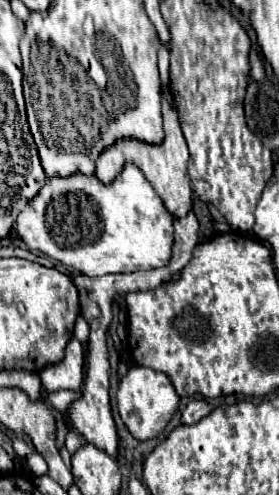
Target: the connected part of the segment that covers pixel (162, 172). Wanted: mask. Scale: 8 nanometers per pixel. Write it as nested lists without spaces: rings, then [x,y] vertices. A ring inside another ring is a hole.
[[[165,91],[162,96],[162,116],[165,141],[161,145],[147,145],[147,143],[139,143],[139,141],[133,141],[133,139],[117,141],[113,147],[109,147],[107,151],[103,151],[99,155],[95,175],[97,175],[97,179],[101,179],[101,183],[111,183],[123,171],[125,163],[133,163],[135,167],[141,167],[143,175],[149,179],[149,183],[153,183],[153,189],[159,193],[167,211],[173,217],[185,217],[191,211],[191,201],[193,201],[191,181],[189,181],[189,175],[187,175],[189,151],[187,151],[187,143],[185,143],[183,131],[179,127],[177,111],[175,111],[175,105],[173,105],[173,99],[171,99],[169,91]]]

